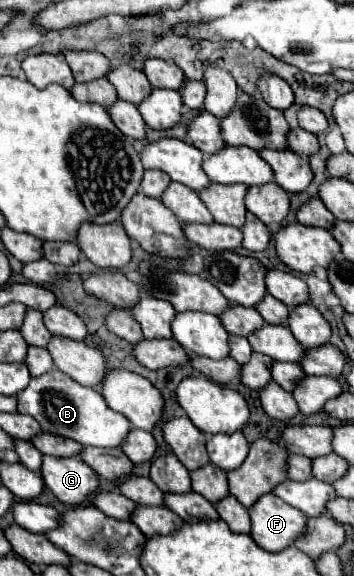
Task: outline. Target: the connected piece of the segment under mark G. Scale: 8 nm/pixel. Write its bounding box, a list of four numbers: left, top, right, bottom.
[41,456,99,506]

